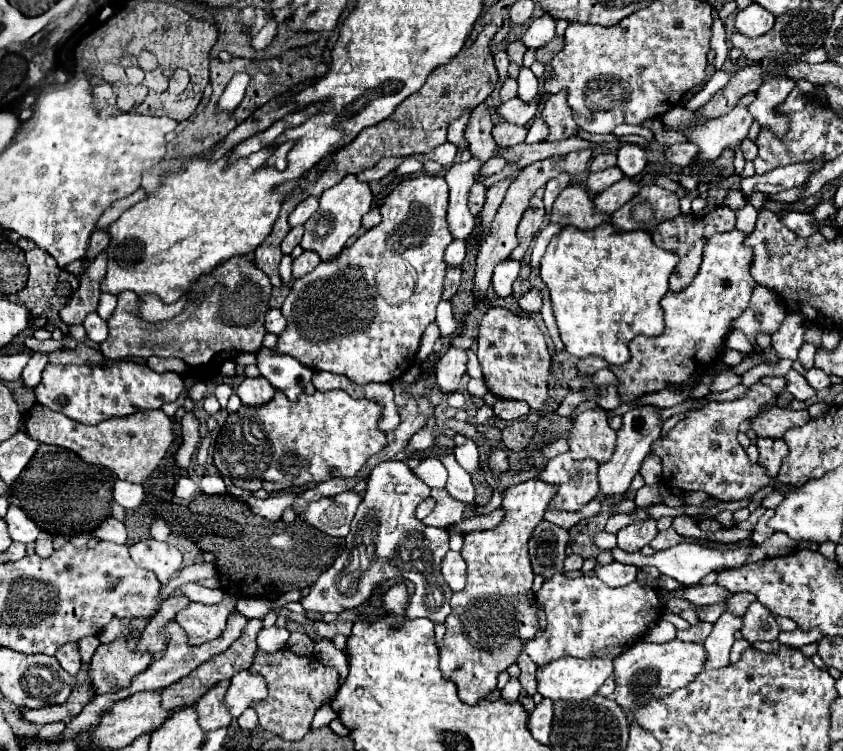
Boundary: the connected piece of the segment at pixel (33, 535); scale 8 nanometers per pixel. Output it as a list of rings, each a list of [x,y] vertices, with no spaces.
[[[10,506],[4,520],[8,522],[8,530],[10,530],[12,540],[28,544],[28,542],[34,542],[38,538],[38,534],[40,534],[40,528],[36,526],[36,522],[32,522],[26,516],[26,512],[22,508],[18,508],[18,506]]]

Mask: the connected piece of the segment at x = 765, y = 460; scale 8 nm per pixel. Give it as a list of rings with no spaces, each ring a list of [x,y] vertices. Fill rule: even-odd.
[[[758,438],[756,442],[760,450],[758,464],[762,464],[768,470],[768,476],[774,478],[782,466],[784,456],[788,454],[788,446],[784,440],[774,440],[774,438]]]

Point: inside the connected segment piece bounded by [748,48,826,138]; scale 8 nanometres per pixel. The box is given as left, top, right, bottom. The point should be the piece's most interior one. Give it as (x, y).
(776, 85)

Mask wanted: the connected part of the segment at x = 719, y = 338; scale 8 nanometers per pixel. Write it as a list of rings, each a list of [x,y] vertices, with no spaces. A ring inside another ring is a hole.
[[[738,230],[712,236],[704,248],[704,260],[694,282],[680,294],[668,292],[664,300],[660,300],[666,322],[664,332],[658,338],[636,336],[630,344],[632,360],[622,368],[614,368],[624,402],[666,386],[698,384],[698,374],[708,370],[712,360],[718,356],[720,346],[732,330],[732,320],[748,306],[752,294],[754,280],[748,272],[748,266],[752,264],[752,248],[748,248],[744,240],[746,234]]]

